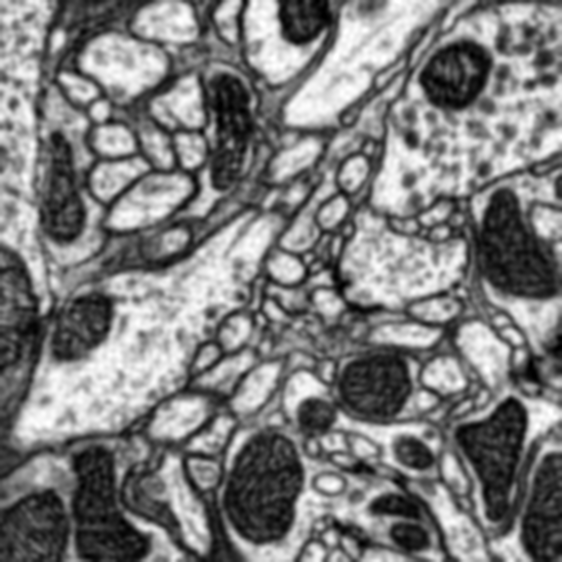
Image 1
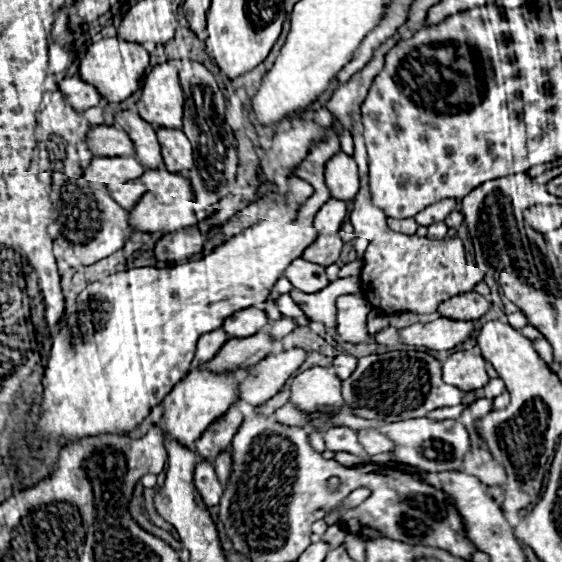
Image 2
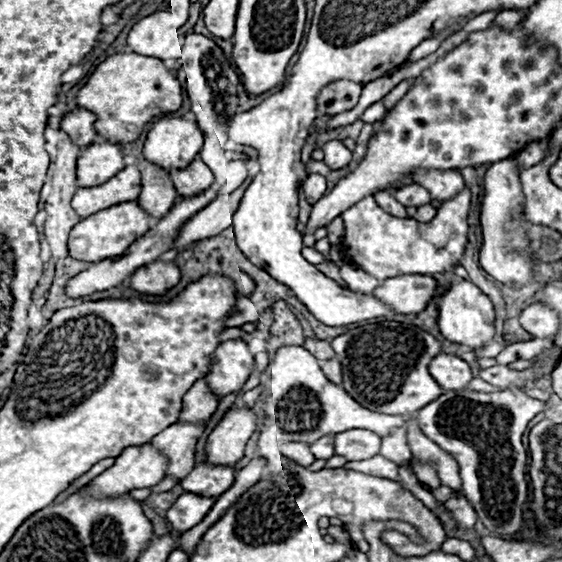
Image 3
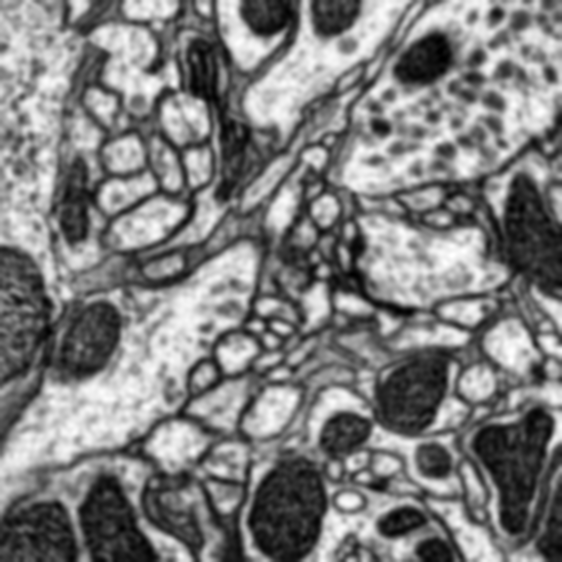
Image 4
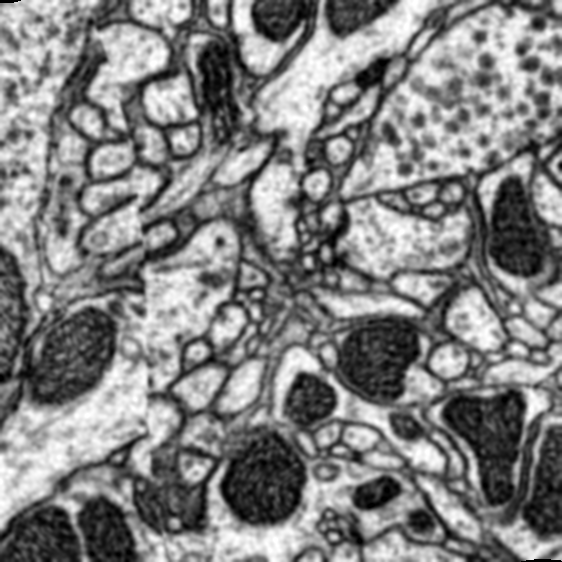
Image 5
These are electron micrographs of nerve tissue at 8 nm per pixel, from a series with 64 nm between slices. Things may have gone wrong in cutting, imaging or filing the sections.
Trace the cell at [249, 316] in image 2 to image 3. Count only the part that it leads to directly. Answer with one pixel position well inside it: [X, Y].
[232, 364]

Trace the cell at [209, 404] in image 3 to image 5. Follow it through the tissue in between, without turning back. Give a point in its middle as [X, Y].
[200, 352]

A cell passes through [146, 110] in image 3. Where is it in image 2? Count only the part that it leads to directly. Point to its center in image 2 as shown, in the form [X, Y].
[116, 68]

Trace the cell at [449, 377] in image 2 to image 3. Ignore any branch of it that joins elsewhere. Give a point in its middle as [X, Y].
[451, 373]

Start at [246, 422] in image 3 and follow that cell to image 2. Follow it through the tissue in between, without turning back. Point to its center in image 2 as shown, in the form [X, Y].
[268, 378]

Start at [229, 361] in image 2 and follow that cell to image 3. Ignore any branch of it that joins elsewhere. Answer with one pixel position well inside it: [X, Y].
[179, 442]

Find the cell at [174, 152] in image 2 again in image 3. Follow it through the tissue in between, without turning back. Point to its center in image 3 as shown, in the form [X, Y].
[198, 177]

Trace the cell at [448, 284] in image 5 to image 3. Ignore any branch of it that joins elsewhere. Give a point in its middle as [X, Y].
[406, 294]

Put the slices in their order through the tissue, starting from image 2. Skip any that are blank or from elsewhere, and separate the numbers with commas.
2, 1, 4, 5, 3

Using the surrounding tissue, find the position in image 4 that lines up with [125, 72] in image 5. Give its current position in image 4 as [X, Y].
[141, 89]

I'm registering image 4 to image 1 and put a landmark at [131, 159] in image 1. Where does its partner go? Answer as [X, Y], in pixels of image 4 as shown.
[143, 173]

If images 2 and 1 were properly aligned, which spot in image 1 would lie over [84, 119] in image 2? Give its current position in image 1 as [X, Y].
[88, 113]

